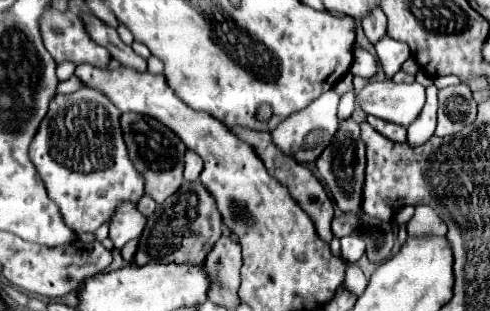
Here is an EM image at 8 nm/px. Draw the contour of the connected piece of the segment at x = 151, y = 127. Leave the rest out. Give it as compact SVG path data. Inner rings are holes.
M123 113L121 127L129 149L129 157L135 163L135 169L145 177L147 195L151 195L157 203L161 203L165 197L173 195L183 183L183 155L187 147L169 127L161 125L161 121L147 115ZM133 123L135 123L135 131L133 131Z

